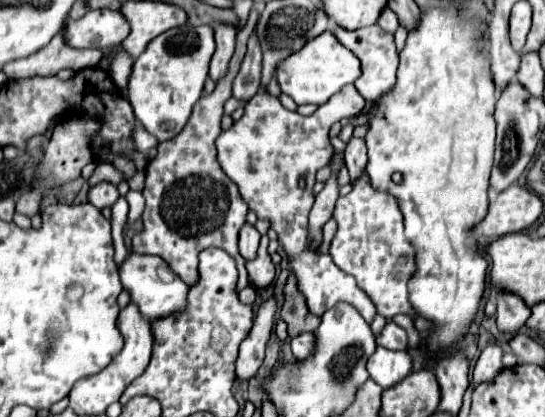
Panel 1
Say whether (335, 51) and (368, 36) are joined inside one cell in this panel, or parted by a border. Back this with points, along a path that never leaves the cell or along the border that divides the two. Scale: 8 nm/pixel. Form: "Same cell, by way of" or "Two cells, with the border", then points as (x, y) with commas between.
Two cells, with the border (333, 29), (334, 35), (336, 35), (338, 41), (341, 41), (360, 60), (361, 75), (358, 77), (358, 79), (356, 79), (356, 82), (354, 84)

